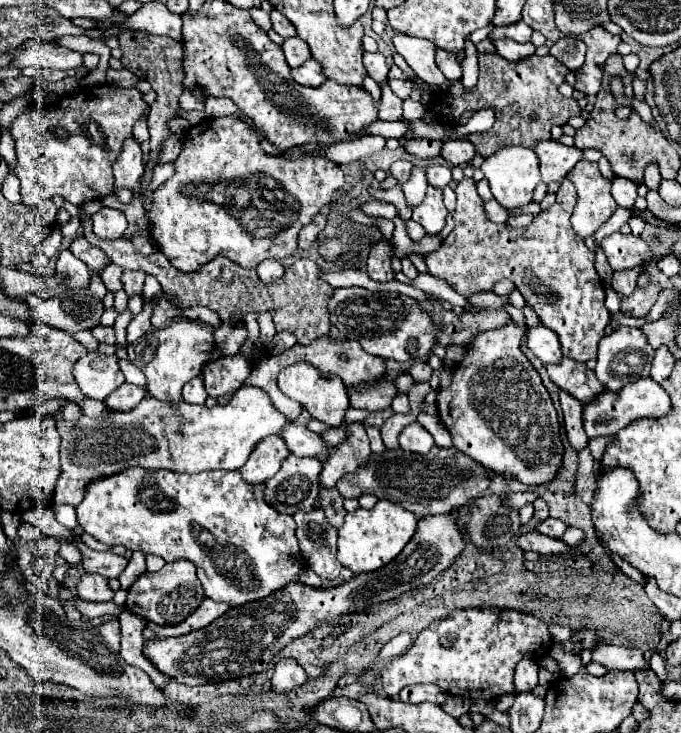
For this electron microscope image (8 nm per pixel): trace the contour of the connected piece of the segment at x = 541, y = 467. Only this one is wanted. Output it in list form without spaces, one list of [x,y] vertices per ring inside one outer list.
[[[513,320],[507,326],[479,332],[467,346],[465,356],[457,364],[451,384],[447,388],[437,390],[437,410],[439,418],[449,430],[453,438],[453,446],[479,462],[481,466],[493,470],[495,474],[509,474],[519,482],[533,486],[551,482],[561,466],[563,444],[559,440],[559,422],[557,412],[553,408],[551,396],[545,390],[537,370],[529,362],[529,358],[521,352],[521,338],[525,328],[515,324]]]

